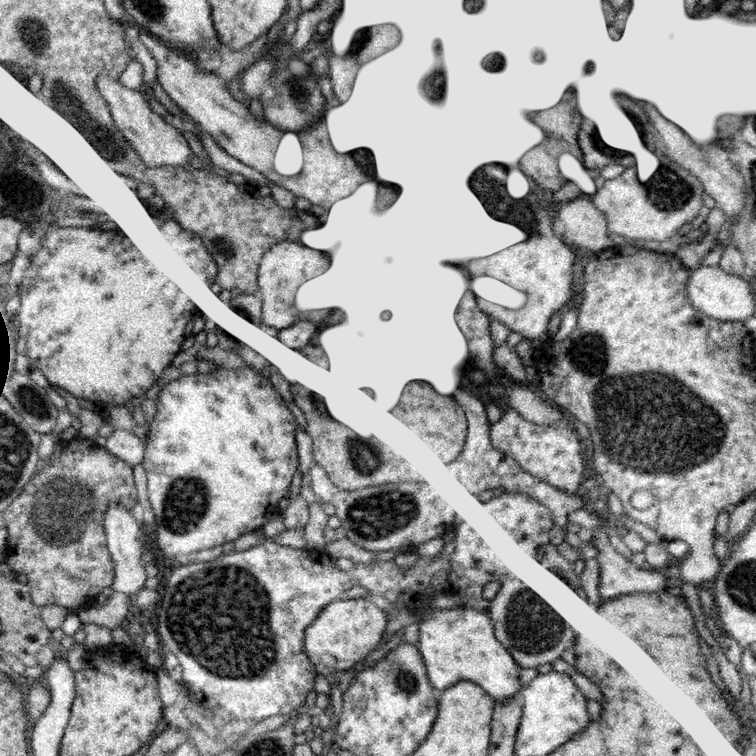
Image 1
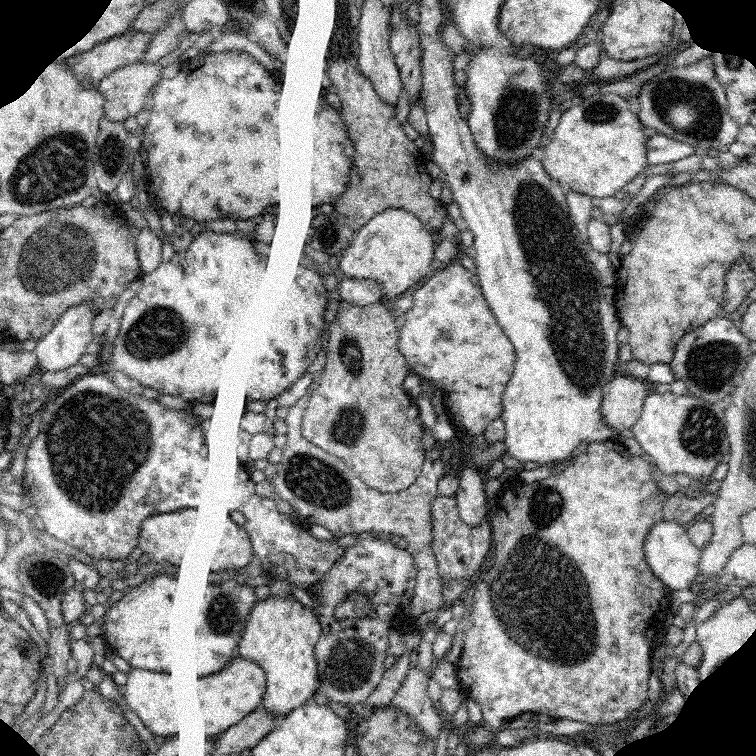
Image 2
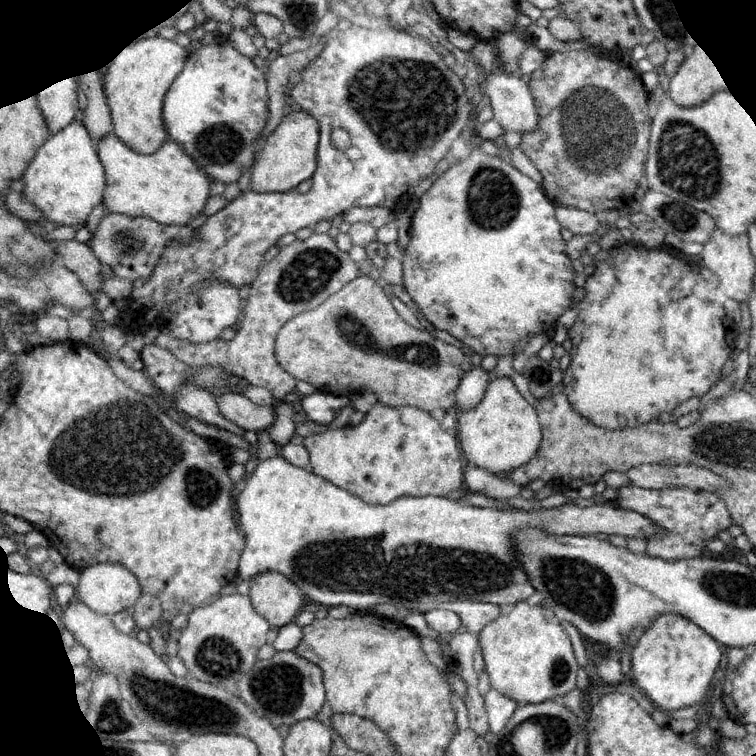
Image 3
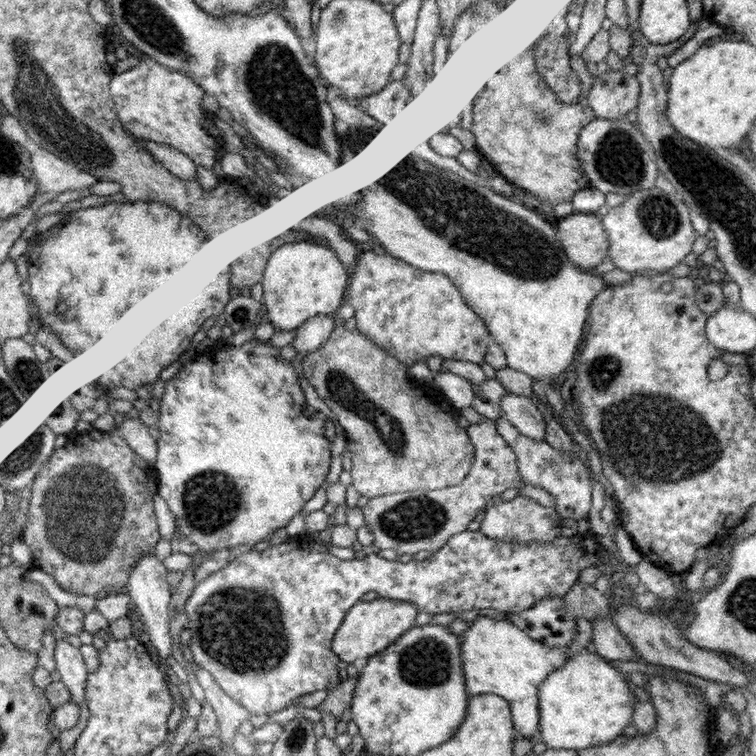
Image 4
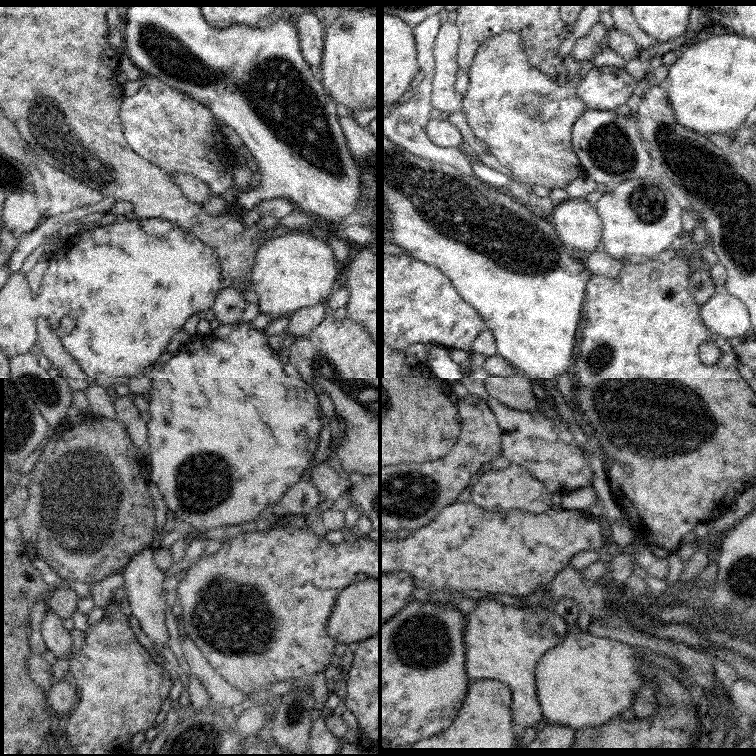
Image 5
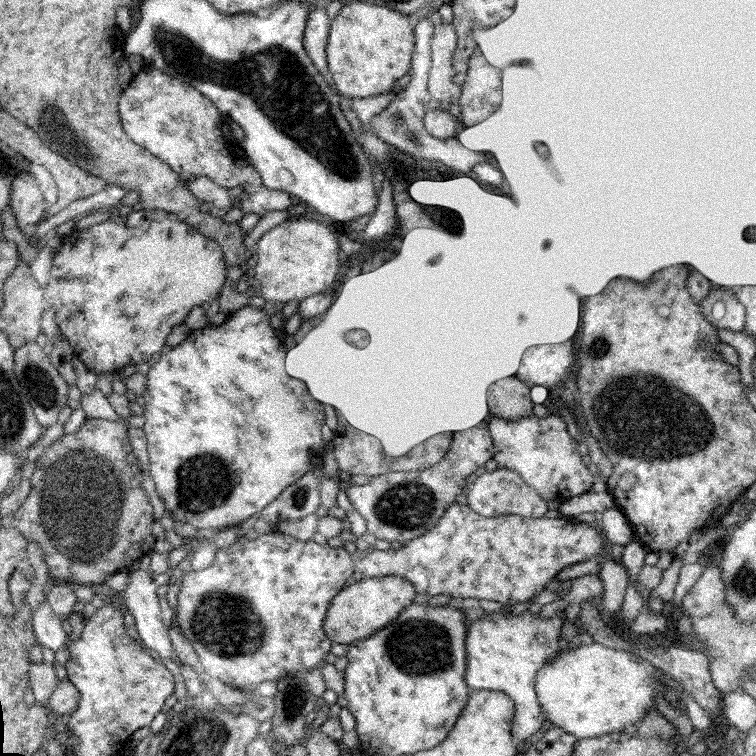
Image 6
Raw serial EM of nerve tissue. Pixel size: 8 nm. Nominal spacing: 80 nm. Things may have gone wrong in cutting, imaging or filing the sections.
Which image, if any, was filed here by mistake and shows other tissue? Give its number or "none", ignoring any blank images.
none

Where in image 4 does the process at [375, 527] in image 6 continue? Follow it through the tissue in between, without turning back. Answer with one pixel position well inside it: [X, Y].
[413, 521]

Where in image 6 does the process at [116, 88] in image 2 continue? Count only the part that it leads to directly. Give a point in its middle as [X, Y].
[24, 299]

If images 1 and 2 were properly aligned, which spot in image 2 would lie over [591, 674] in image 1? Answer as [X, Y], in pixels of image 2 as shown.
[354, 741]

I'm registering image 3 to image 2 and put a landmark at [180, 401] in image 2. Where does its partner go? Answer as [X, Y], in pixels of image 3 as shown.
[420, 196]

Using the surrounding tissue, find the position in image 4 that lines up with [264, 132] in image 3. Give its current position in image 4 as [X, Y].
[378, 659]

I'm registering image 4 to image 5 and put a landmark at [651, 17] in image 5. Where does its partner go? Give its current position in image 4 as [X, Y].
[654, 22]

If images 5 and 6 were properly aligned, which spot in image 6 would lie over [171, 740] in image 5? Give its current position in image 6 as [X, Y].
[168, 743]

